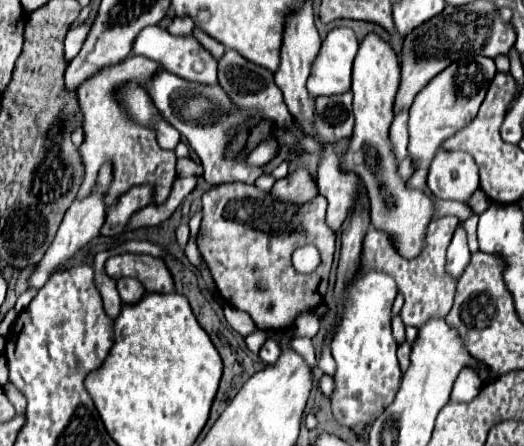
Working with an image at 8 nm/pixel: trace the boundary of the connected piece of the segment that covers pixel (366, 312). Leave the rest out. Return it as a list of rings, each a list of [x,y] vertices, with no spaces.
[[[357,272],[345,296],[345,314],[331,342],[333,358],[337,362],[331,410],[335,420],[345,428],[373,424],[393,402],[401,386],[401,370],[395,354],[397,344],[391,336],[391,306],[395,296],[395,280],[381,272],[371,272],[369,276]]]

